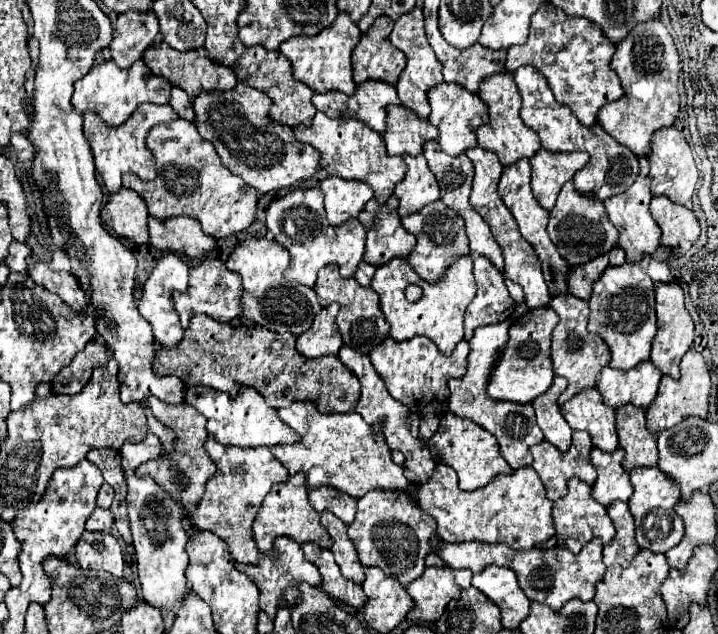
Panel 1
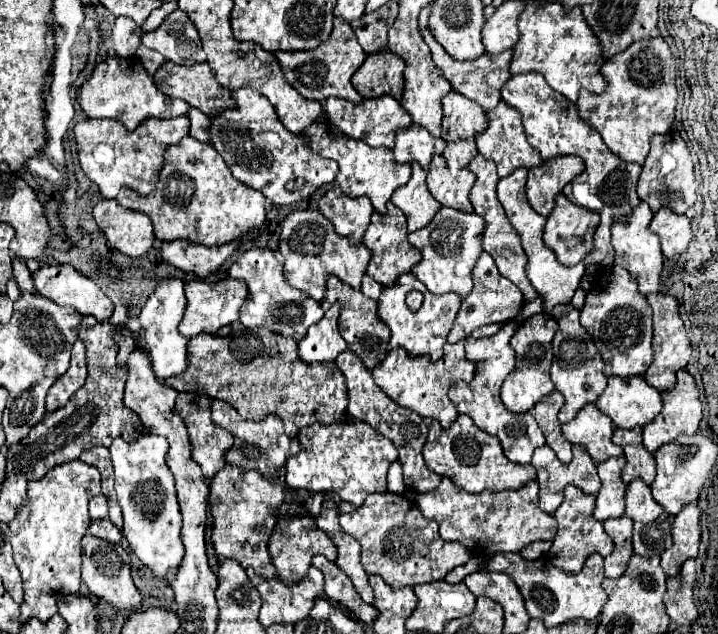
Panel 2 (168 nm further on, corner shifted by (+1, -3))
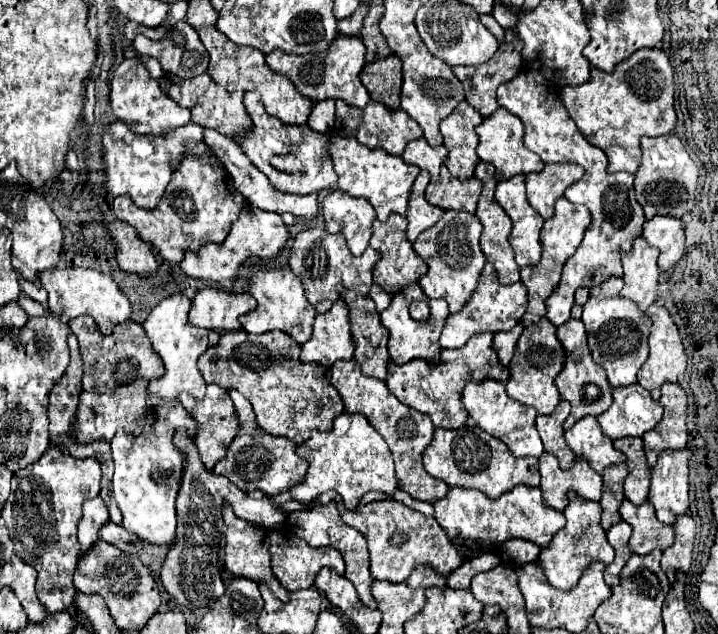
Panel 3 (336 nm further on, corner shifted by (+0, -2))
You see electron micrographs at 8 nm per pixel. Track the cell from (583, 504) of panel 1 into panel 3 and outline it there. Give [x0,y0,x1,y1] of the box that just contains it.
[538,491,614,591]

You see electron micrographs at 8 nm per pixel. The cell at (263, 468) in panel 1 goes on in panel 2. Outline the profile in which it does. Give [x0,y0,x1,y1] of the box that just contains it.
[209,466,285,578]

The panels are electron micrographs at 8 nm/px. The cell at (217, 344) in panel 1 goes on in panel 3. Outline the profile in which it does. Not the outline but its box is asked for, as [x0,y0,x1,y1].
[198,331,344,445]

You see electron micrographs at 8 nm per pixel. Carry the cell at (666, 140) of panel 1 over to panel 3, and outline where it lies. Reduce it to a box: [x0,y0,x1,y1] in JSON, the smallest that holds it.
[634,133,698,219]

